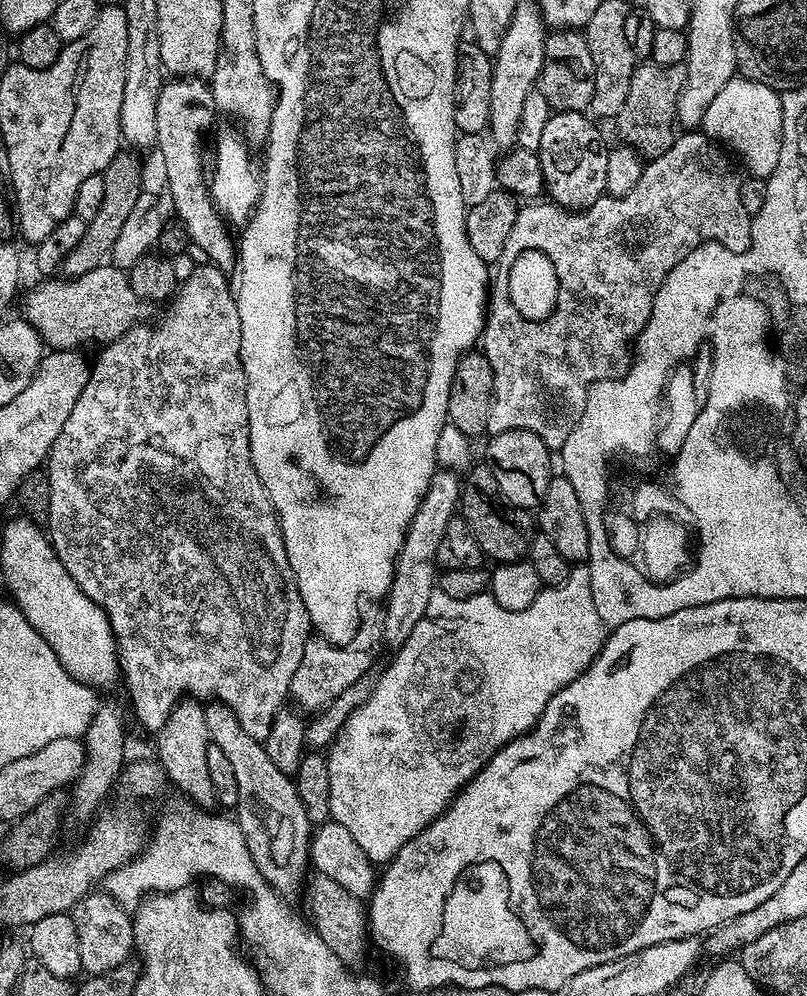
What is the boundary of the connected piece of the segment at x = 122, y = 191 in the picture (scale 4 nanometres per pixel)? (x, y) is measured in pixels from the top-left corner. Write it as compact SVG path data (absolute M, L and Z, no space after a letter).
M127 151L117 152L110 166L102 174L106 182L106 195L102 198L102 206L98 209L98 214L94 214L94 218L88 221L86 234L82 234L82 242L78 242L78 246L74 246L74 250L65 258L62 269L65 277L75 278L82 274L90 274L90 270L98 270L98 266L111 261L114 242L118 239L118 233L122 231L130 210L134 210L134 205L138 202L142 191L140 160L136 156L131 156L136 154Z

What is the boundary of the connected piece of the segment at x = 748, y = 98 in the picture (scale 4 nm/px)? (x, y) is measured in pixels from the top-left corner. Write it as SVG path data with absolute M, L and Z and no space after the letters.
M733 78L710 101L702 131L709 140L723 145L737 161L740 159L749 177L774 176L784 137L784 101L781 93L762 82Z

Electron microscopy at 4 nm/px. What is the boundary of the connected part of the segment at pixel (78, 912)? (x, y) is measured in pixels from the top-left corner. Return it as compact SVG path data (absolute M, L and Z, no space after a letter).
M93 890L72 907L70 913L74 930L78 930L78 950L82 954L82 969L88 976L106 974L129 963L134 952L132 938L133 917L125 905L103 890Z

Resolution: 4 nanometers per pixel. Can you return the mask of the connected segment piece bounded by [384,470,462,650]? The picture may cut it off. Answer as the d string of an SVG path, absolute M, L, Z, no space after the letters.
M447 470L435 472L407 532L404 533L404 541L392 575L392 585L386 597L388 609L384 612L384 644L389 650L401 648L406 638L414 634L414 626L418 626L418 622L424 619L426 602L430 602L430 594L437 591L438 542L442 542L446 526L450 526L450 522L457 515L461 487L461 481L455 473Z

